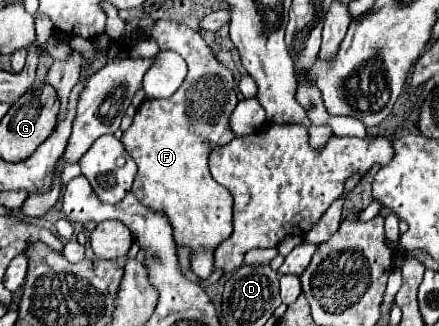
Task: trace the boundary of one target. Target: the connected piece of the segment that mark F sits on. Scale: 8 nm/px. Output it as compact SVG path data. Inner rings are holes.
M156 20L150 30L150 38L156 40L160 50L178 52L188 64L188 74L182 86L170 98L150 98L142 102L142 106L136 110L132 126L122 136L122 144L138 164L132 192L142 200L142 204L154 210L162 210L170 218L170 224L174 228L174 242L178 246L192 248L192 272L198 278L208 278L212 274L214 262L212 248L216 248L232 232L232 196L212 178L208 170L208 154L210 146L228 144L234 138L234 132L230 128L230 114L238 104L236 82L232 72L222 62L218 62L200 32L194 32L186 24L174 20Z

